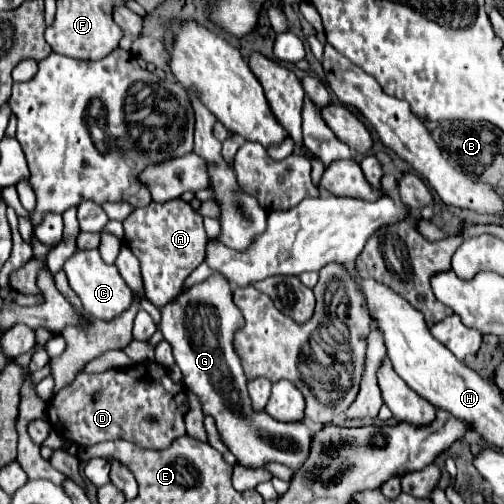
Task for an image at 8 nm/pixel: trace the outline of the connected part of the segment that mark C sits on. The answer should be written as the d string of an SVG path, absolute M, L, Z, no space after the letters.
M90 249L90 251L76 251L66 263L64 263L64 271L68 277L68 285L70 289L80 297L82 307L88 315L92 315L94 319L100 321L112 321L114 317L122 315L126 309L130 309L132 301L134 301L134 293L132 289L126 285L126 281L122 279L120 271L116 269L116 265L108 265L100 259L98 249Z

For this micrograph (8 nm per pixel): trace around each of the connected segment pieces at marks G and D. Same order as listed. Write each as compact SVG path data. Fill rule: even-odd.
M212 273L204 283L190 287L180 295L180 311L174 303L160 307L160 331L172 345L176 365L184 375L184 385L200 397L206 415L216 419L222 441L244 467L262 467L268 461L298 469L308 457L312 429L306 423L280 423L268 413L252 411L246 391L246 377L240 359L232 347L232 333L244 325L242 313L232 301L232 289L220 273Z
M140 363L130 369L80 373L48 403L48 421L64 441L80 447L124 439L142 449L164 449L186 433L186 411L184 387L170 379L168 369L160 363ZM150 417L156 417L156 423L150 423Z

